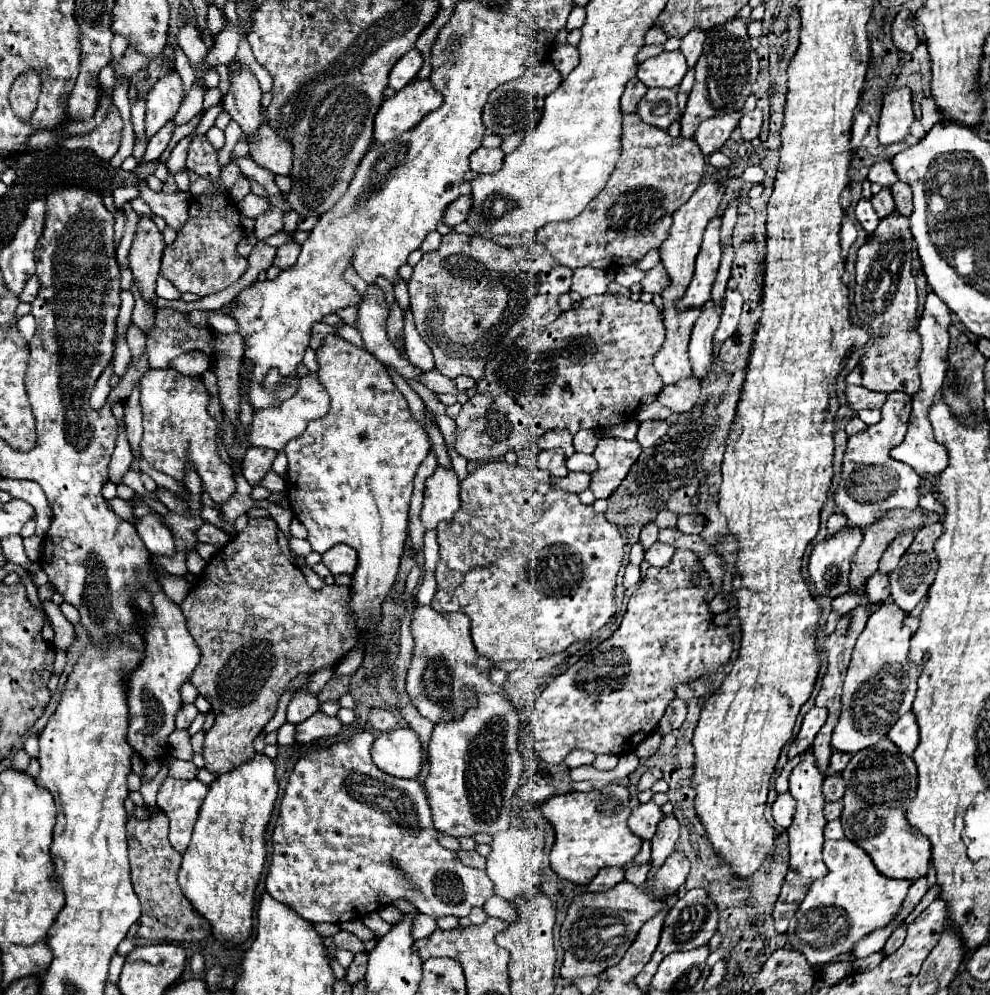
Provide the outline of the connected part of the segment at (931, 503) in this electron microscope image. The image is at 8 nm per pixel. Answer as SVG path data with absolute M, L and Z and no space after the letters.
M921 493L919 495L919 507L925 511L935 511L939 517L943 517L943 505L933 497L933 493Z

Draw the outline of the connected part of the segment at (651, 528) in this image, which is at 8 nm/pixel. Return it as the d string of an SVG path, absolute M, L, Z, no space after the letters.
M653 521L653 523L647 523L645 527L643 527L643 531L641 531L641 543L643 543L643 547L645 549L649 549L655 541L657 541L657 535L659 535L659 527L657 527L657 523Z

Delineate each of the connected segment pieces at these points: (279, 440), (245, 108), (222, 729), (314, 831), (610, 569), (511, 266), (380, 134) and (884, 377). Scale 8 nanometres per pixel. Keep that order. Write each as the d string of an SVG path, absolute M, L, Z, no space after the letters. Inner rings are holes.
M311 373L307 377L299 377L297 383L299 383L299 391L291 399L287 399L283 405L271 407L271 409L261 409L261 411L253 413L253 425L249 427L249 437L251 437L251 443L255 447L283 451L287 441L303 435L309 421L319 419L329 411L329 395L321 387L321 383L317 381L315 373Z
M231 71L231 89L223 99L223 105L249 139L257 135L257 129L263 123L261 95L263 93L255 75L251 75L249 71Z
M263 517L263 519L249 519L247 527L243 531L239 531L223 549L219 549L211 561L207 563L205 571L199 575L197 583L191 587L191 593L187 595L187 599L181 603L181 611L187 619L187 629L189 633L193 635L195 643L199 645L201 649L201 663L197 665L195 673L191 675L191 683L199 689L199 693L213 705L213 713L215 713L215 725L205 733L205 749L203 749L203 757L205 757L205 767L213 773L227 773L227 771L233 771L235 767L239 767L241 763L247 763L253 759L255 751L253 751L253 741L255 737L263 731L263 727L271 721L271 717L275 715L277 711L277 703L279 703L279 697L283 693L283 689L289 685L289 681L299 675L299 673L315 673L319 671L321 667L325 665L337 665L353 647L355 647L355 627L353 623L349 623L347 619L349 613L347 613L347 601L349 601L349 587L339 587L339 585L325 585L321 591L313 591L301 569L295 567L279 549L279 543L277 543L277 525L271 517Z
M361 731L357 735L353 735L347 740L337 742L331 747L319 749L319 751L311 751L305 757L301 757L291 773L289 785L285 789L285 795L281 799L281 807L279 807L279 817L277 817L277 825L273 831L273 859L271 859L271 867L269 867L269 875L267 875L267 893L289 905L293 911L297 911L303 919L311 921L311 923L345 923L345 921L355 921L355 919L363 919L365 915L379 911L387 905L391 905L395 899L405 899L411 905L417 907L417 911L439 919L445 915L455 915L455 917L465 917L469 915L469 911L473 907L483 907L483 903L493 895L493 883L491 879L487 879L487 873L481 869L473 869L473 867L465 867L455 851L445 849L439 839L437 839L437 831L433 827L431 821L431 811L427 805L427 797L425 791L421 787L419 779L397 779L391 777L387 773L383 773L379 767L375 767L373 759L371 759L371 747L373 747L375 737L367 731Z
M491 461L477 467L467 479L461 481L461 507L453 515L451 523L439 523L437 527L437 543L439 543L439 563L435 571L437 579L437 591L433 595L431 607L445 615L448 613L465 613L471 619L471 637L475 643L475 649L479 655L491 659L493 663L501 661L535 661L551 653L561 653L569 645L573 645L579 639L591 637L595 631L599 631L613 615L615 615L615 579L623 561L623 539L619 535L619 529L605 519L605 513L595 513L589 505L583 505L579 501L577 493L557 491L549 485L549 473L543 469L525 469L519 465L509 465L505 461Z
M447 233L441 241L441 247L433 253L425 253L415 265L409 281L415 327L435 357L435 369L451 379L459 375L467 375L475 381L483 379L485 365L499 351L509 347L519 333L531 327L549 325L559 317L559 297L569 293L571 275L573 271L555 263L551 253L543 249L541 243L501 247L485 237Z
M415 79L405 89L397 91L393 97L389 97L381 103L377 117L375 117L375 145L387 143L387 141L395 139L399 133L413 129L427 113L441 107L441 103L443 103L443 95L431 85L429 79Z
M893 211L887 215L873 237L857 253L857 285L855 309L861 321L869 321L873 329L873 345L861 359L863 385L871 391L891 393L903 391L915 395L919 391L917 361L921 353L921 339L917 333L917 287L911 275L911 235L909 217ZM905 233L905 235L903 235Z

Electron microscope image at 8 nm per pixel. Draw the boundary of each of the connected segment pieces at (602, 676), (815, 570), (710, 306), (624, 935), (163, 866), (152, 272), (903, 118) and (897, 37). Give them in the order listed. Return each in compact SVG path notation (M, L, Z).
M677 549L675 555L673 555L673 559L671 559L671 563L667 567L661 567L661 569L659 567L649 567L647 575L645 575L645 579L641 583L641 587L629 599L627 613L623 615L623 623L619 625L619 629L609 639L605 639L603 643L599 643L589 655L581 657L575 665L571 665L571 669L567 669L565 673L557 675L545 687L543 695L539 697L539 701L537 701L537 705L535 705L533 713L531 713L531 721L529 721L531 723L531 731L533 731L533 749L535 749L535 753L543 761L547 761L547 763L561 763L567 757L567 753L571 753L573 749L589 749L593 753L611 753L611 755L625 755L625 753L635 751L635 747L657 729L657 725L659 725L665 709L675 699L677 685L691 683L691 681L695 681L695 679L699 679L699 677L703 677L707 673L719 673L727 665L727 661L731 659L731 653L733 653L733 641L731 641L731 635L729 635L729 631L725 627L719 627L719 633L717 633L717 629L711 625L713 615L709 613L707 591L697 589L695 581L693 581L695 575L703 575L703 573L705 573L705 567L703 567L699 555L693 553L691 549Z
M843 527L813 547L809 557L809 575L817 595L839 597L849 591L851 557L857 551L863 533L857 527Z
M705 303L701 307L701 317L697 319L693 333L691 333L691 343L689 343L689 357L693 365L693 375L697 379L707 377L713 357L711 357L711 345L713 345L713 335L715 327L719 325L719 315L723 305L721 303Z
M627 881L615 885L611 891L581 893L573 899L567 919L561 925L561 945L565 959L561 965L563 979L577 979L587 975L601 975L607 967L613 967L623 959L625 951L635 941L641 925L663 911L665 902L655 901L645 893L645 887L635 887Z
M165 813L151 815L145 821L127 821L131 883L143 907L139 919L139 937L147 941L201 941L211 935L211 927L179 891L177 873L181 867L181 853L171 847L167 833L169 821Z
M141 217L137 223L133 247L129 251L129 269L133 271L133 281L137 283L143 299L147 299L151 305L157 301L155 281L159 277L163 249L163 235L155 227L153 219Z
M891 89L883 97L883 109L879 117L879 141L881 145L899 143L907 137L909 125L915 121L911 107L911 89Z
M903 9L893 21L893 43L903 53L913 53L919 43L913 21L915 17L907 9Z

